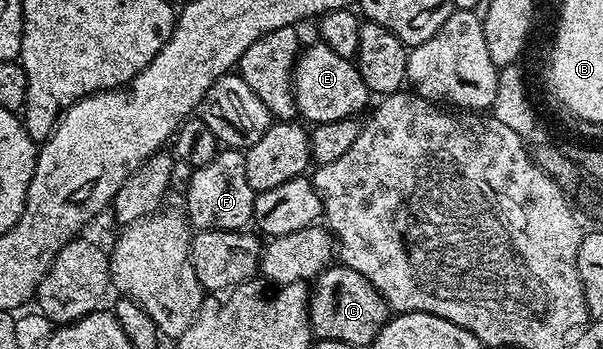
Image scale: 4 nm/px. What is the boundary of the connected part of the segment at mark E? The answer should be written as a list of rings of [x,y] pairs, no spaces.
[[[320,40],[315,41],[315,46],[307,50],[305,47],[299,53],[298,62],[294,65],[294,99],[298,114],[307,123],[335,122],[361,115],[361,110],[367,109],[366,101],[371,101],[371,98],[370,89],[364,84],[357,65],[351,59],[336,56],[336,52],[332,52],[332,48]]]

